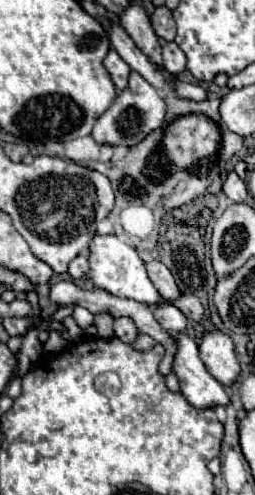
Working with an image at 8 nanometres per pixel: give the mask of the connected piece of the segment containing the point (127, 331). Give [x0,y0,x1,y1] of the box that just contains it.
[114,318,138,342]

